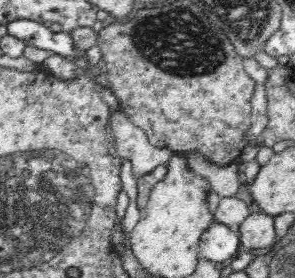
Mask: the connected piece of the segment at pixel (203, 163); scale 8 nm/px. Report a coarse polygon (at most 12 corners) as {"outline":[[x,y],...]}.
{"outline":[[201,152],[187,163],[223,197],[239,191],[238,166],[213,164]]}

